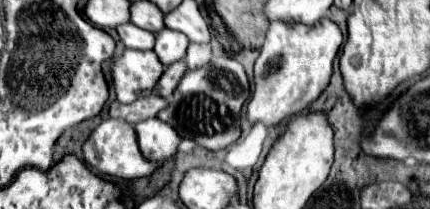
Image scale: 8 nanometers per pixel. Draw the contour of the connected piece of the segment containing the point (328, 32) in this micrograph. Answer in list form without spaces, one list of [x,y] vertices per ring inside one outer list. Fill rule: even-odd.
[[[329,17],[319,19],[313,27],[303,23],[271,23],[265,45],[255,63],[255,91],[247,105],[247,119],[275,127],[315,101],[331,79],[333,59],[337,57],[341,43],[343,33]]]

